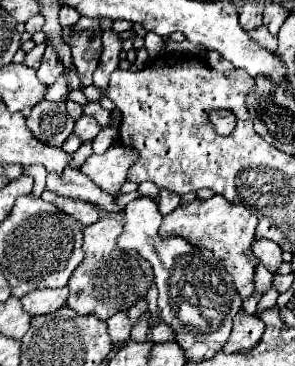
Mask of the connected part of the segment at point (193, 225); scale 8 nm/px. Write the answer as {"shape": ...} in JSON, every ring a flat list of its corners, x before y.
{"shape":[[213,196,209,200,197,198,195,202,179,204,171,214,163,216,163,224,159,232,165,238,177,234,199,248,213,250,215,256,225,262,225,268,233,276,235,288,239,290,241,298,247,298,251,296,253,290,251,270,255,270,255,266,259,264,255,262,255,254,251,252,251,244,255,240,255,226,257,226,257,216,251,210,227,202,223,196]]}

